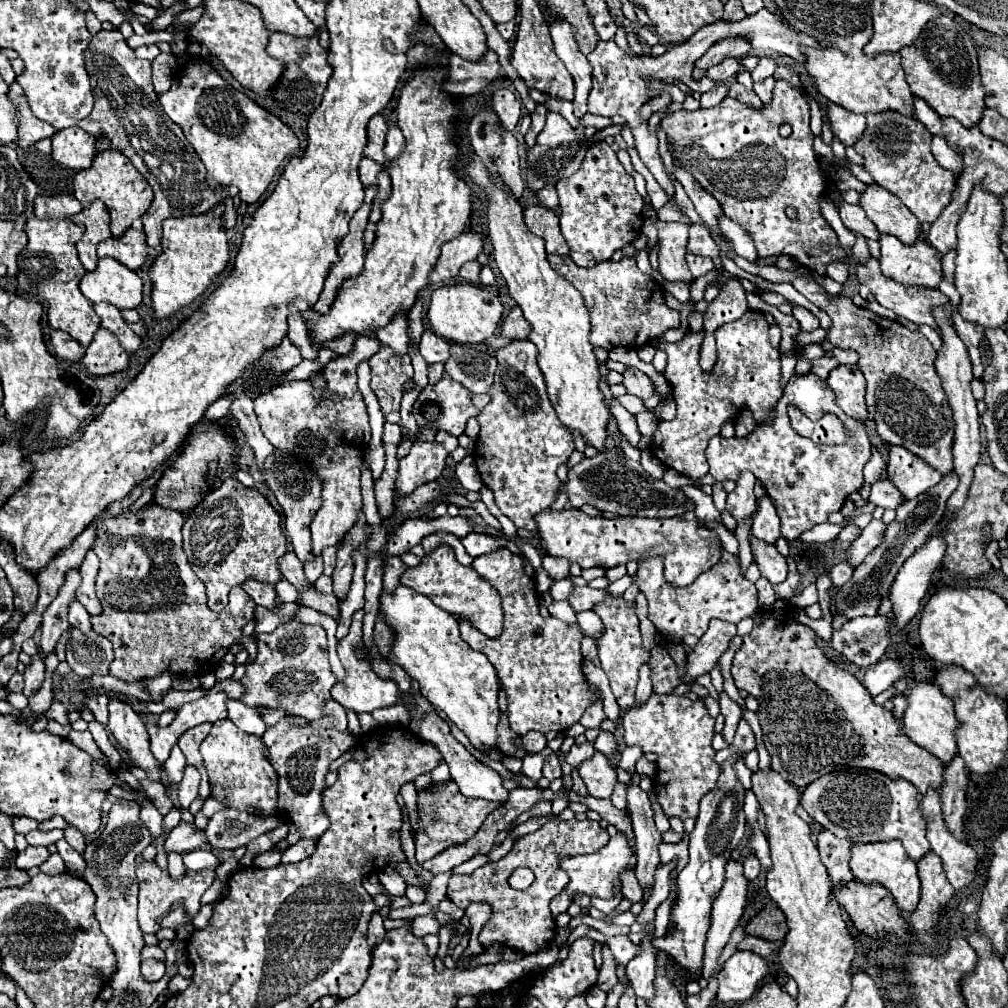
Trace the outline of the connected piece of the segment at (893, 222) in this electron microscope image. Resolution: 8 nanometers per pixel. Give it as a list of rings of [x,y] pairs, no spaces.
[[[877,183],[867,185],[865,191],[859,193],[859,205],[881,233],[895,235],[903,243],[913,243],[919,237],[917,217],[885,187]]]

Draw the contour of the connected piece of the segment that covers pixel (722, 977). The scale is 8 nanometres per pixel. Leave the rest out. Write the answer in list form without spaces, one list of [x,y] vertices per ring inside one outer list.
[[[735,951],[733,957],[729,957],[717,979],[719,979],[719,991],[717,991],[717,1001],[721,1003],[743,1003],[749,1001],[757,989],[757,983],[767,975],[767,959],[761,955],[755,955],[753,951]]]

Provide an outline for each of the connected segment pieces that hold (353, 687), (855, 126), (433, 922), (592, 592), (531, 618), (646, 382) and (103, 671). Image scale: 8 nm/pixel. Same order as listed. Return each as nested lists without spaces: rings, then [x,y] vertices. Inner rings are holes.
[[[355,611],[353,613],[353,621],[351,621],[351,629],[347,633],[347,637],[343,637],[339,643],[337,643],[337,653],[339,653],[339,659],[347,671],[347,677],[339,683],[333,685],[331,689],[331,697],[335,701],[339,701],[343,707],[347,709],[355,709],[357,713],[365,711],[365,713],[371,713],[373,709],[379,709],[379,707],[389,707],[393,705],[397,699],[399,699],[399,691],[397,691],[397,683],[393,683],[393,679],[381,679],[367,661],[359,659],[357,657],[357,647],[361,647],[363,643],[363,637],[361,637],[361,621],[363,621],[363,611]]]
[[[829,103],[825,107],[825,115],[827,115],[827,121],[831,125],[833,135],[843,145],[853,145],[859,139],[859,135],[863,133],[863,129],[865,129],[865,117],[855,115],[853,111],[847,111],[845,107]]]
[[[433,915],[417,916],[412,923],[413,934],[424,937],[428,934],[438,935],[441,925]]]
[[[573,589],[573,593],[569,595],[569,603],[573,605],[575,611],[585,611],[585,609],[593,609],[597,603],[601,603],[607,597],[607,589]]]
[[[507,547],[475,557],[473,569],[501,595],[505,623],[501,635],[495,639],[479,633],[473,623],[463,617],[459,617],[459,631],[463,641],[471,649],[485,653],[497,669],[499,683],[507,693],[509,727],[519,737],[529,731],[539,731],[543,735],[547,731],[565,731],[581,719],[591,701],[589,691],[595,691],[581,671],[583,635],[579,627],[557,619],[543,619],[539,615],[535,583],[529,575],[525,575],[521,557],[511,553]]]
[[[633,367],[623,373],[623,387],[627,389],[627,393],[639,397],[641,401],[647,401],[653,395],[653,381]]]
[[[73,629],[73,635],[67,641],[67,663],[77,675],[107,675],[111,661],[113,649],[109,639],[95,631],[81,633],[79,629]]]

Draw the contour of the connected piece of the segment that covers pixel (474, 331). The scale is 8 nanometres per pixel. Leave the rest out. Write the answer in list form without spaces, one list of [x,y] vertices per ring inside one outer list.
[[[461,283],[461,285],[445,285],[433,291],[427,321],[435,335],[459,345],[469,345],[469,343],[481,343],[487,337],[491,337],[501,321],[501,315],[503,305],[493,291],[471,283]]]

